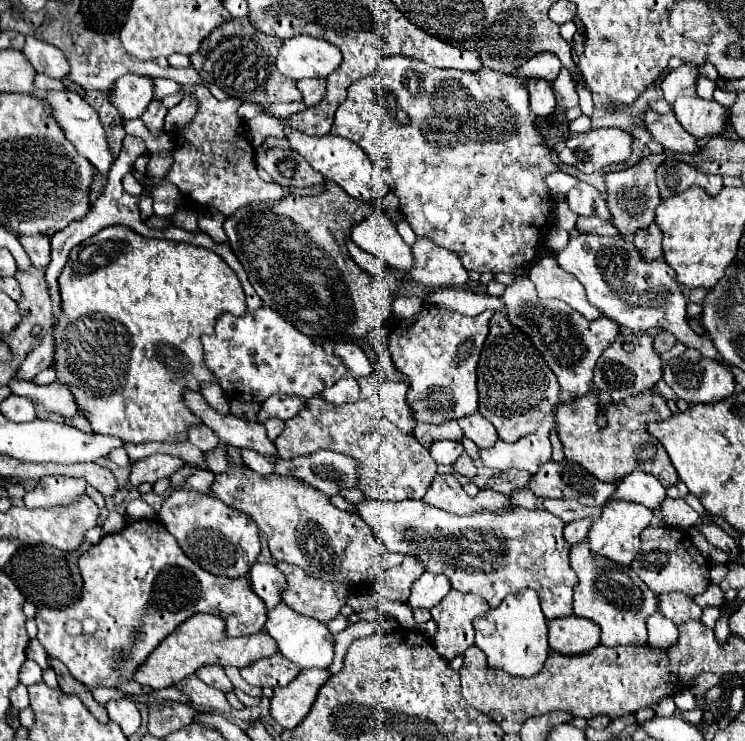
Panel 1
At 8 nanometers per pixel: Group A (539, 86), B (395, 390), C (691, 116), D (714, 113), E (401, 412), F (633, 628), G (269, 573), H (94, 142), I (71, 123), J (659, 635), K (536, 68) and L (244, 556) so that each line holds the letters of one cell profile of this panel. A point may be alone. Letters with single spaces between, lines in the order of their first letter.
A
B E
C D
F
G
H I
J
K
L

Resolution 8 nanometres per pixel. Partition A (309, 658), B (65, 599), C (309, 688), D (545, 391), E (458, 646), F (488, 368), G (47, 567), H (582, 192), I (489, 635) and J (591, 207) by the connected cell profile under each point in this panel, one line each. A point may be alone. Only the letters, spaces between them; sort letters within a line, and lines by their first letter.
A
B G
C
D F
E
H J
I

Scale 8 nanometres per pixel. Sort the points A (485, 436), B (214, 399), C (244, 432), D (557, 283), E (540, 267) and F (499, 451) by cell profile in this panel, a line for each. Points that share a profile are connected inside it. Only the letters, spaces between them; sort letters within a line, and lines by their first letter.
A
B
C
D E
F

